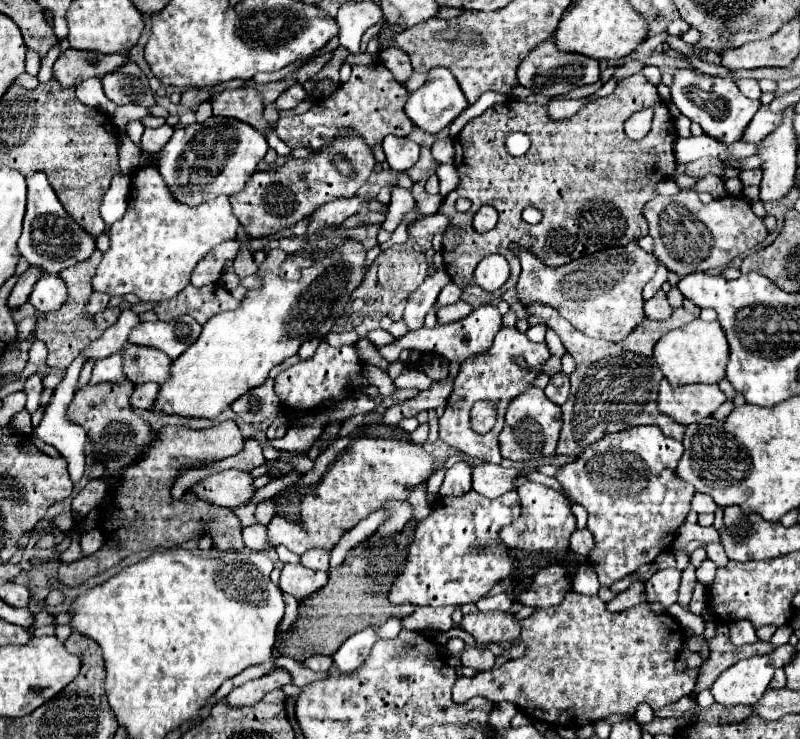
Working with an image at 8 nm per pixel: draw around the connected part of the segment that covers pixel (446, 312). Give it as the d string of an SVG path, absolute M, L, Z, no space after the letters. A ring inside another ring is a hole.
M459 300L457 304L441 306L441 308L437 310L437 322L439 322L439 324L447 324L447 322L451 322L451 320L459 320L459 318L471 314L471 312L473 312L473 308L471 308L469 304L465 304L463 300Z

